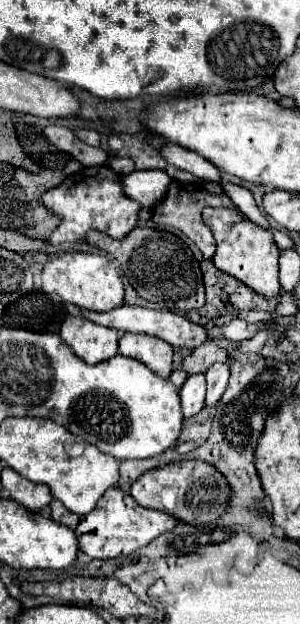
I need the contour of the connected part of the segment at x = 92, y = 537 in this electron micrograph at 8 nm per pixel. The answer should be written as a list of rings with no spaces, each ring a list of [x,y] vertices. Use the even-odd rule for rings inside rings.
[[[111,488],[103,498],[97,502],[95,510],[89,514],[73,514],[69,512],[59,500],[51,502],[51,518],[67,528],[71,528],[77,536],[81,552],[85,552],[91,558],[119,558],[119,556],[129,556],[143,546],[147,546],[153,538],[157,538],[163,532],[169,532],[177,526],[179,520],[171,518],[171,514],[163,514],[159,510],[147,510],[139,506],[127,492],[121,488]]]

